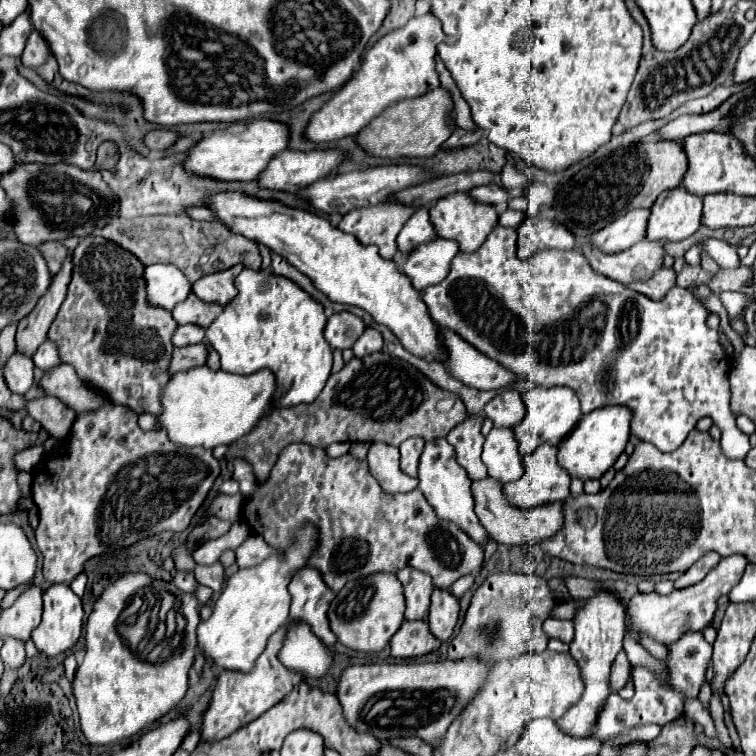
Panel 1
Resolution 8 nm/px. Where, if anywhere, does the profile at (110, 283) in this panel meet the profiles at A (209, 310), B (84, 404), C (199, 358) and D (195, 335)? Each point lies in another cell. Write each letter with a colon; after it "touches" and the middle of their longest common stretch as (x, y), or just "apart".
A: touches (174, 319)
B: touches (86, 382)
C: touches (170, 361)
D: touches (172, 335)

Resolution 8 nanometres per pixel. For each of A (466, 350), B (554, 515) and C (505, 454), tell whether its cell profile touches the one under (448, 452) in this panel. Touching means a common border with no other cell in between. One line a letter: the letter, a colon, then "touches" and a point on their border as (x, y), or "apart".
A: apart
B: touches (475, 511)
C: apart

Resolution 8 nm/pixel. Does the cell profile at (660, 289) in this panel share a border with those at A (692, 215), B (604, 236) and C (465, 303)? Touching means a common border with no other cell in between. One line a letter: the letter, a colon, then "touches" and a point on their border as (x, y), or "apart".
A: apart
B: apart
C: touches (647, 295)

